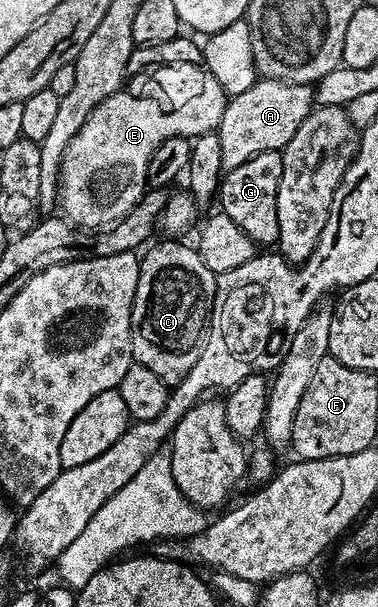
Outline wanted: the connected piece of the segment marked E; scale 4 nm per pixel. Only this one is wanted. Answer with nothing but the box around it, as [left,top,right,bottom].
[57,64,228,232]

